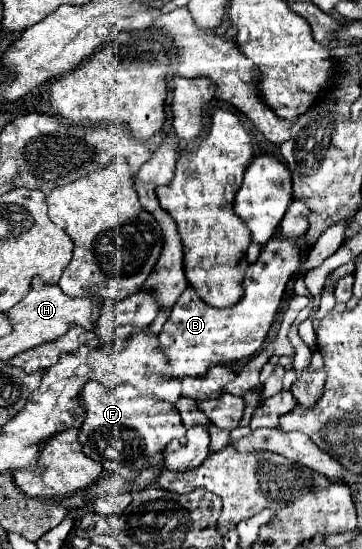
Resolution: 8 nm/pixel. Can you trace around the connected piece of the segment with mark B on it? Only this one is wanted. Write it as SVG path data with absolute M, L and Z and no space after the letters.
M277 234L267 242L267 246L263 246L257 262L247 266L243 296L233 306L213 308L199 298L193 286L187 286L159 334L159 344L169 356L169 368L163 374L169 378L205 376L211 364L225 364L253 356L263 346L287 282L301 270L301 264L303 248L297 242L283 238L283 234Z

